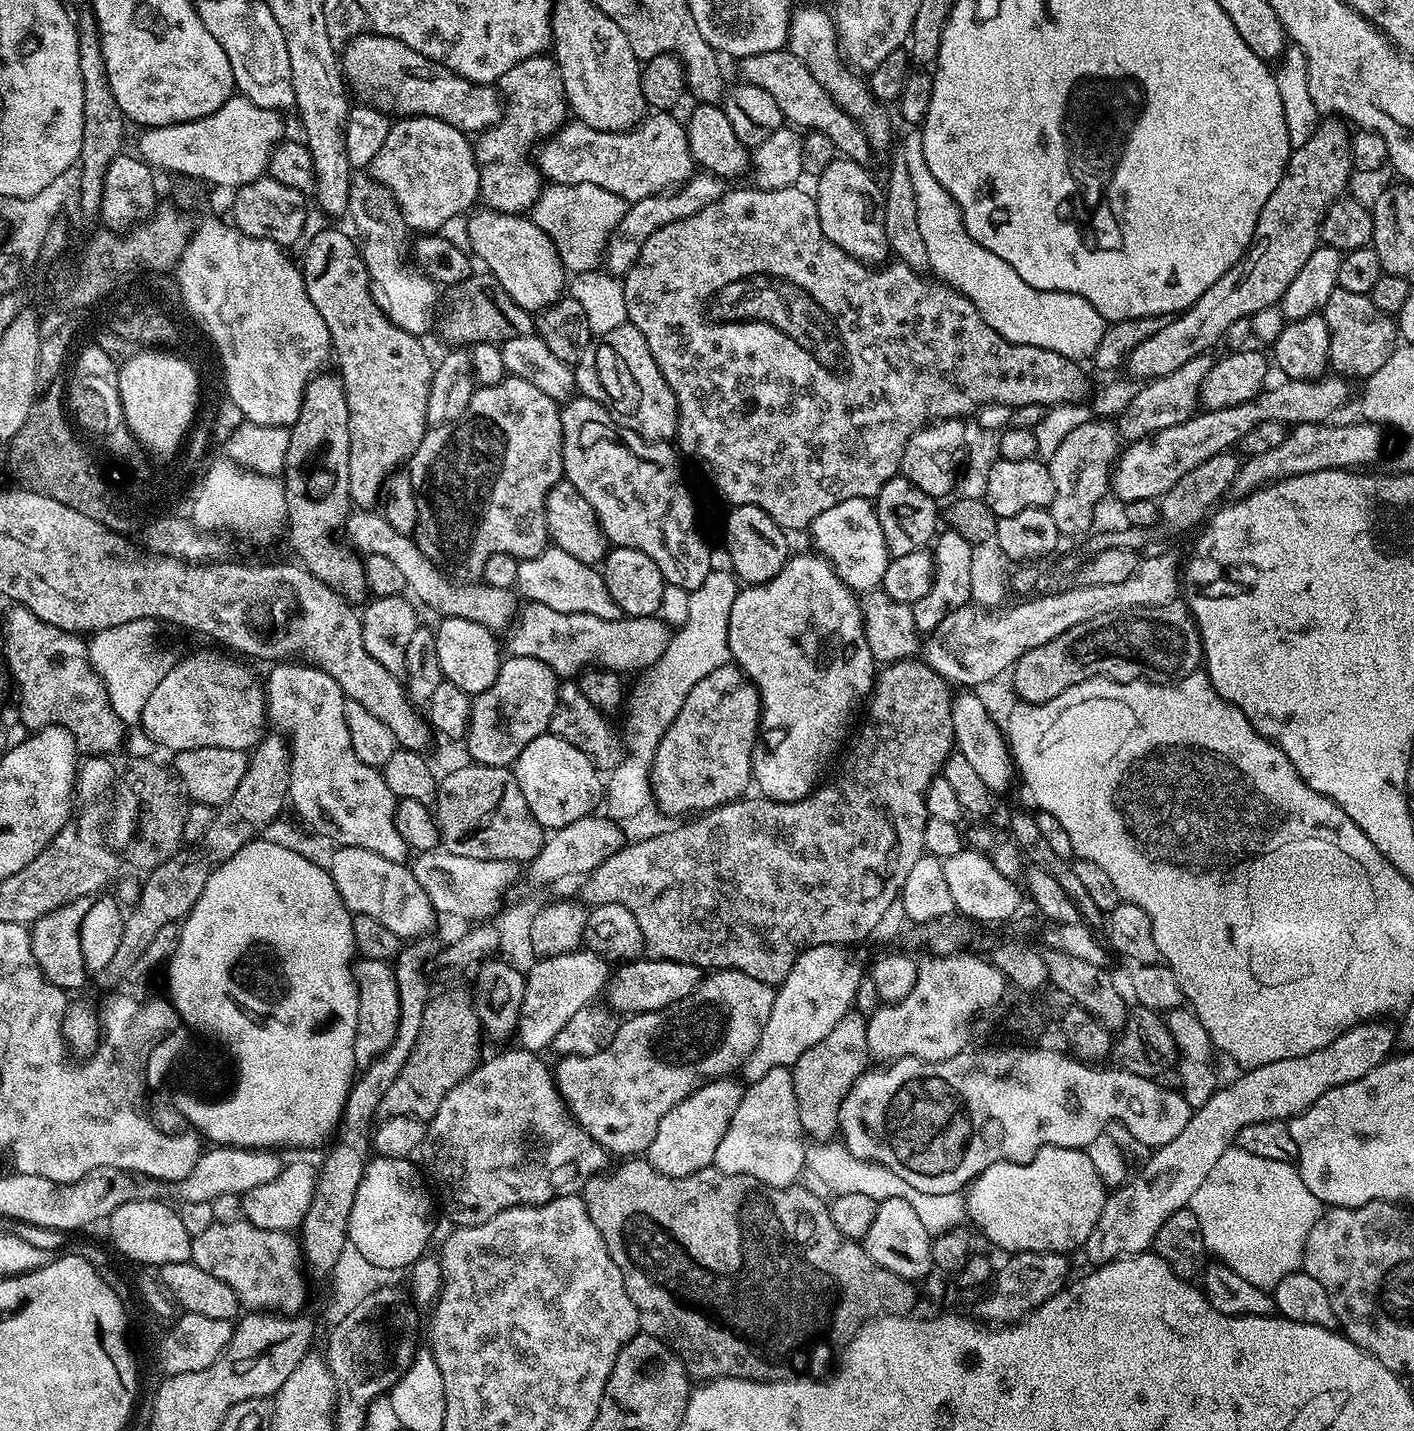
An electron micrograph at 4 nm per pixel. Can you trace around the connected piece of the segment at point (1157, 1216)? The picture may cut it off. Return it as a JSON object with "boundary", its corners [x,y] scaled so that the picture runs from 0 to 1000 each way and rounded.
{"boundary":[[[976,714],[959,716],[935,734],[882,747],[877,751],[880,752],[870,755],[866,760],[866,758],[861,760],[860,764],[844,776],[836,792],[833,792],[830,798],[825,798],[817,803],[809,817],[791,828],[787,832],[789,834],[781,838],[779,851],[777,851],[777,857],[774,857],[765,873],[766,877],[769,877],[770,884],[784,883],[813,874],[822,854],[825,854],[827,848],[842,842],[844,832],[853,826],[853,820],[859,818],[859,812],[861,812],[861,809],[873,800],[874,793],[878,787],[896,783],[910,783],[932,770],[938,762],[952,756],[960,756],[960,753],[969,751],[969,748],[985,737],[987,718],[973,715]]]}

